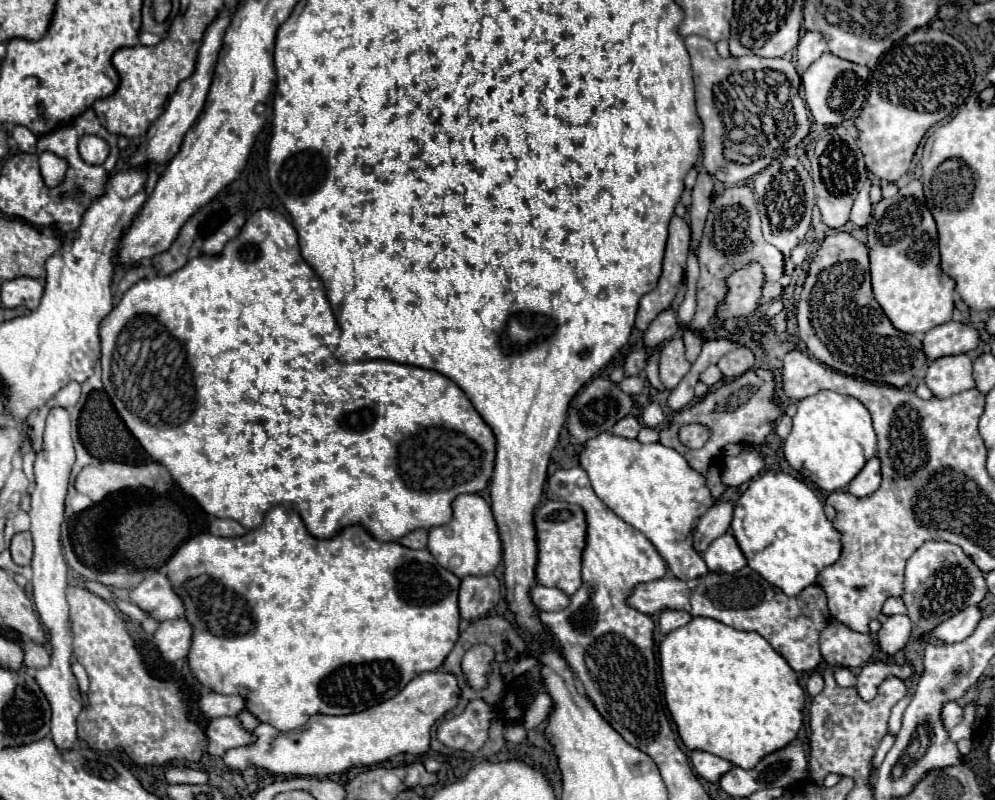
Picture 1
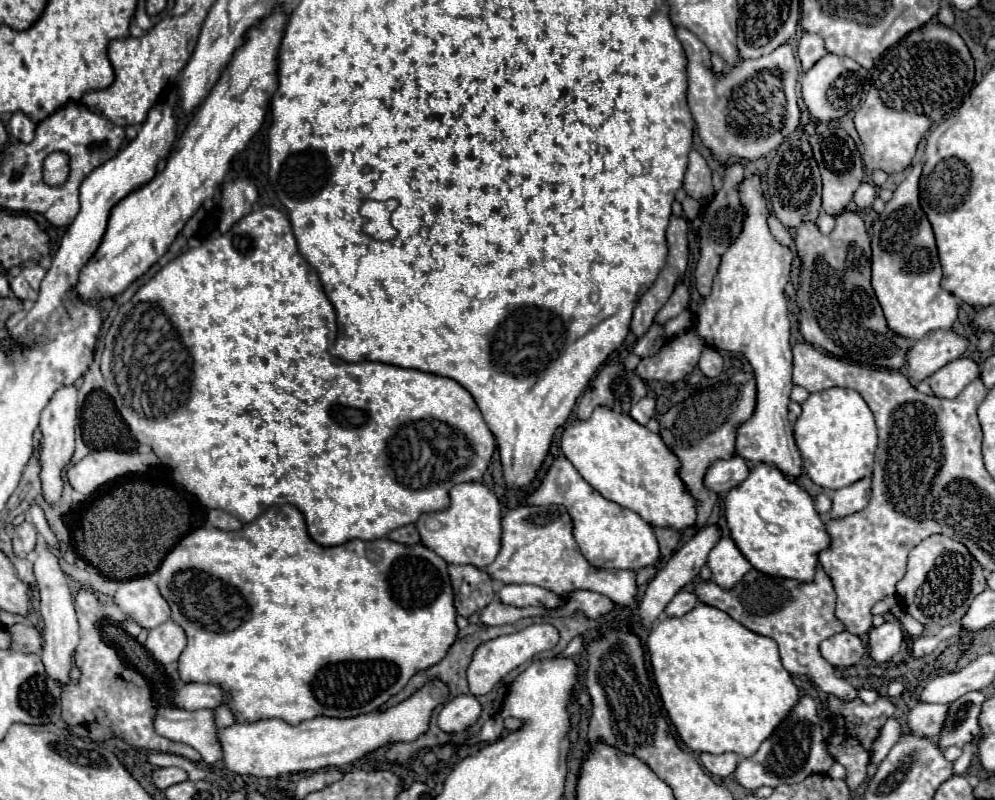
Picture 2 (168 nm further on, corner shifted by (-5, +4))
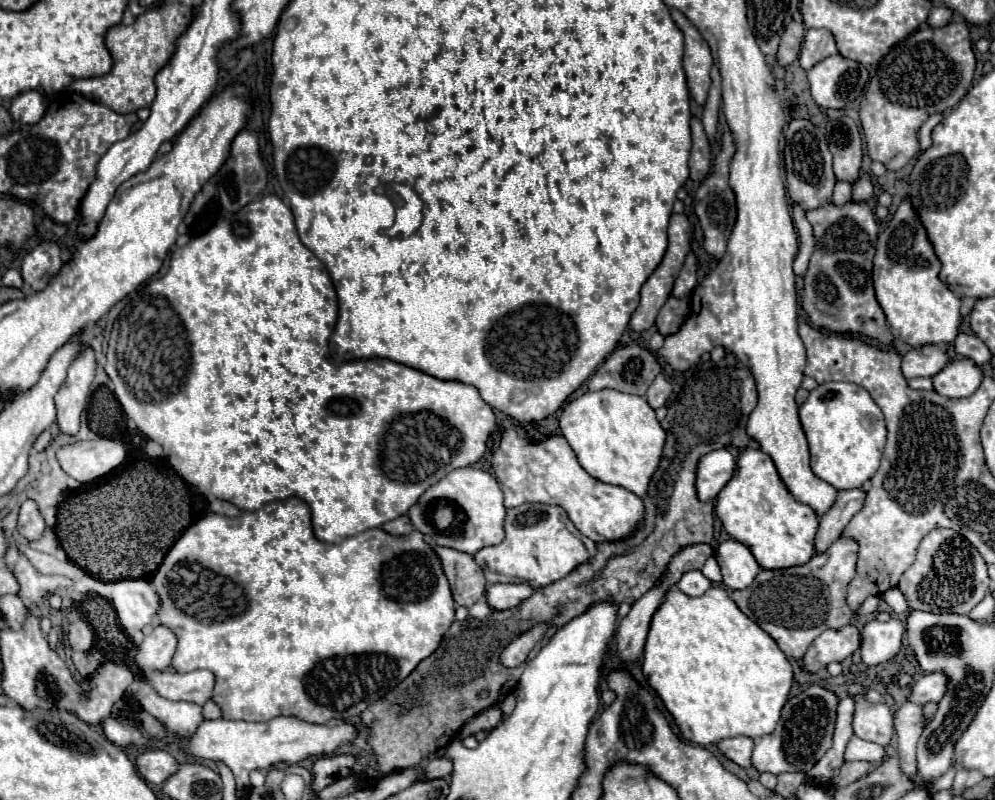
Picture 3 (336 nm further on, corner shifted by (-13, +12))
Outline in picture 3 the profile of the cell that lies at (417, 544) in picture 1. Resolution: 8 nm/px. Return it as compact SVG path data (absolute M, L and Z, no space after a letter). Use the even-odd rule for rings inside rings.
M402 515L398 519L392 519L392 521L384 523L382 529L388 531L390 535L408 535L408 533L414 531L414 527L410 525L410 517L408 515Z

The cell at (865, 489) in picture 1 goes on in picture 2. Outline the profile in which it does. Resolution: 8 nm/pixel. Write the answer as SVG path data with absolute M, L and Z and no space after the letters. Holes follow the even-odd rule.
M870 479L856 481L854 485L842 487L832 493L832 509L830 519L840 519L862 511L870 499Z

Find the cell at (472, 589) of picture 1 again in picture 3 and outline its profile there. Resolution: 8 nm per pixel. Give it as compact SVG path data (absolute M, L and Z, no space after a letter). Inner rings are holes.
M436 547L436 553L442 559L444 573L450 581L452 595L458 605L470 607L484 597L486 577L472 555L448 547Z

